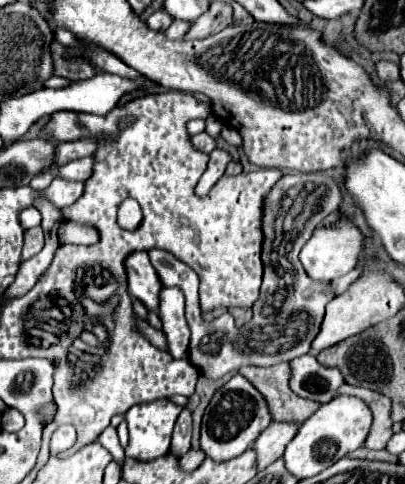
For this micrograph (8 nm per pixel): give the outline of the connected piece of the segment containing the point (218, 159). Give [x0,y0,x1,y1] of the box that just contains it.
[197,148,231,196]

